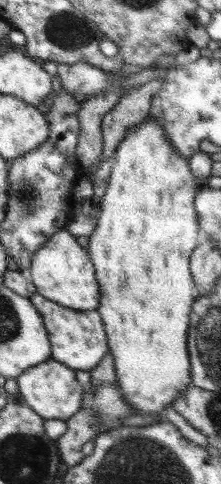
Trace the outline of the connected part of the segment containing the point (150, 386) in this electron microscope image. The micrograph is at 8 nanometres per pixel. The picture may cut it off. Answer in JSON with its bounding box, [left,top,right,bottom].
[87,115,202,416]

